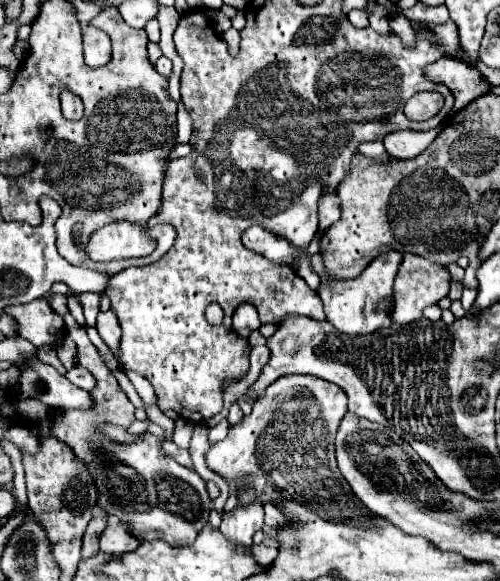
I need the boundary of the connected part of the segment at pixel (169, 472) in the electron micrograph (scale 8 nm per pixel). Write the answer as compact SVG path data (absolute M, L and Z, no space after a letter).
M72 314L66 316L66 330L78 346L78 364L88 368L96 378L96 388L92 390L96 410L60 412L54 418L50 436L56 436L64 444L68 444L74 450L74 454L88 464L98 486L98 504L108 514L114 514L124 524L128 524L136 538L158 538L172 546L194 544L196 536L208 524L208 512L212 510L212 500L206 492L206 482L194 470L188 470L172 458L164 456L160 452L160 440L152 434L146 434L144 440L132 446L126 446L94 432L94 426L98 426L100 422L112 422L128 428L128 424L134 420L134 406L128 400L126 392L120 388L114 374L102 362L96 346L88 340L86 328L80 326L72 318Z

